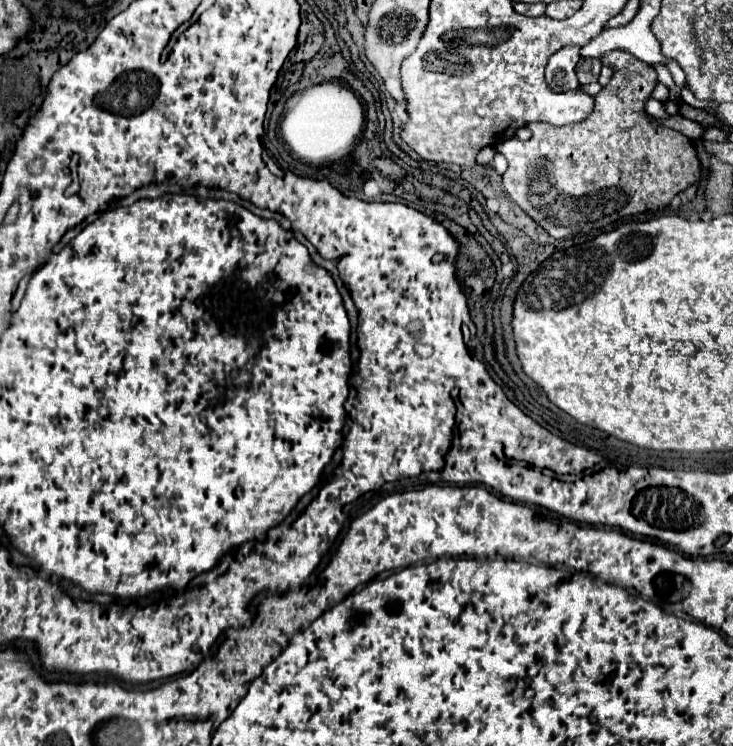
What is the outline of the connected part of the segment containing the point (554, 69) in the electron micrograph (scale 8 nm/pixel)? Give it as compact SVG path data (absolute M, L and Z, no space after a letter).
M563 46L563 50L557 50L549 58L549 64L545 68L545 78L553 92L569 92L579 88L575 76L575 64L581 58L579 50L581 46Z

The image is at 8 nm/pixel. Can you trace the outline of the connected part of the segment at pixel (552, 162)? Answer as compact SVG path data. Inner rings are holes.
M623 50L607 52L601 62L609 64L615 74L611 82L595 96L595 110L583 122L563 128L551 126L547 122L531 122L527 124L531 130L529 140L521 142L517 138L509 138L497 146L497 152L509 160L509 168L503 174L503 186L507 194L553 238L589 232L617 222L623 216L663 208L681 190L693 186L701 176L693 142L677 130L651 124L647 118L645 100L651 96L657 84L655 70Z

